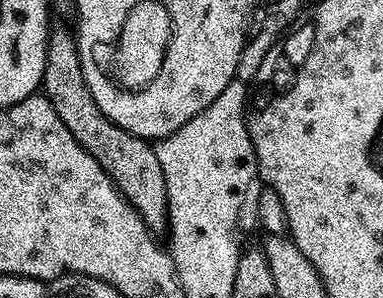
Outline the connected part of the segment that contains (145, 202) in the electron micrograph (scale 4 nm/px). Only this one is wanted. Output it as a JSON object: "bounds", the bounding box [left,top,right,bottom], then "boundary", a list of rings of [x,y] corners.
{"bounds":[42,26,168,233],"boundary":[[[53,26],[48,33],[46,49],[46,69],[42,84],[43,94],[47,95],[50,105],[54,105],[54,113],[62,117],[62,125],[74,133],[78,145],[106,169],[114,185],[124,195],[129,207],[134,208],[142,217],[142,221],[153,233],[160,233],[168,225],[168,198],[166,197],[166,177],[162,177],[162,165],[158,165],[156,148],[147,139],[134,137],[134,133],[126,133],[90,97],[90,89],[82,77],[80,54],[76,48],[76,36],[71,30]]]}

